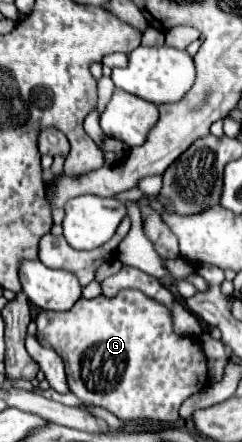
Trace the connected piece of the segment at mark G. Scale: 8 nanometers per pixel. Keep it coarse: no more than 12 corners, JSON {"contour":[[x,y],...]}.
{"contour":[[140,291],[42,311],[70,391],[176,421],[202,347]]}

